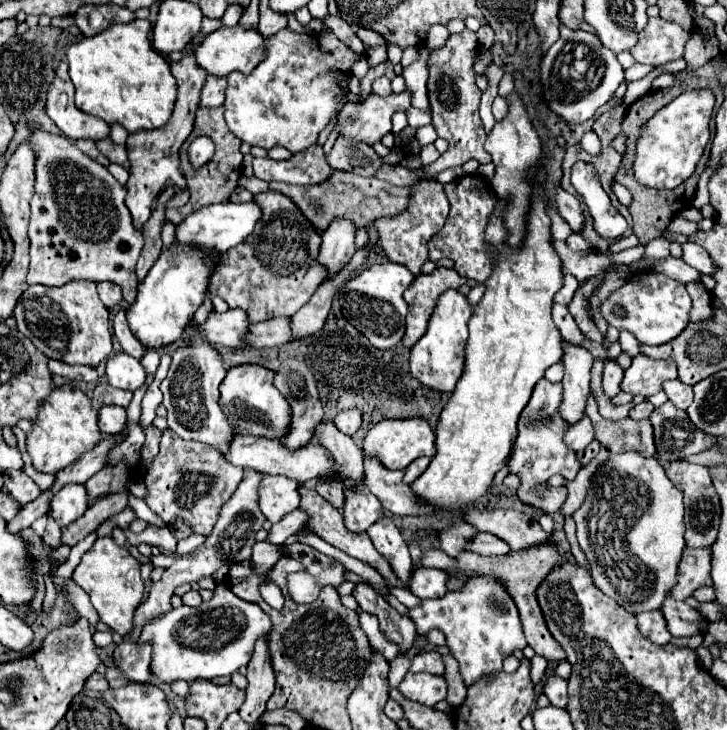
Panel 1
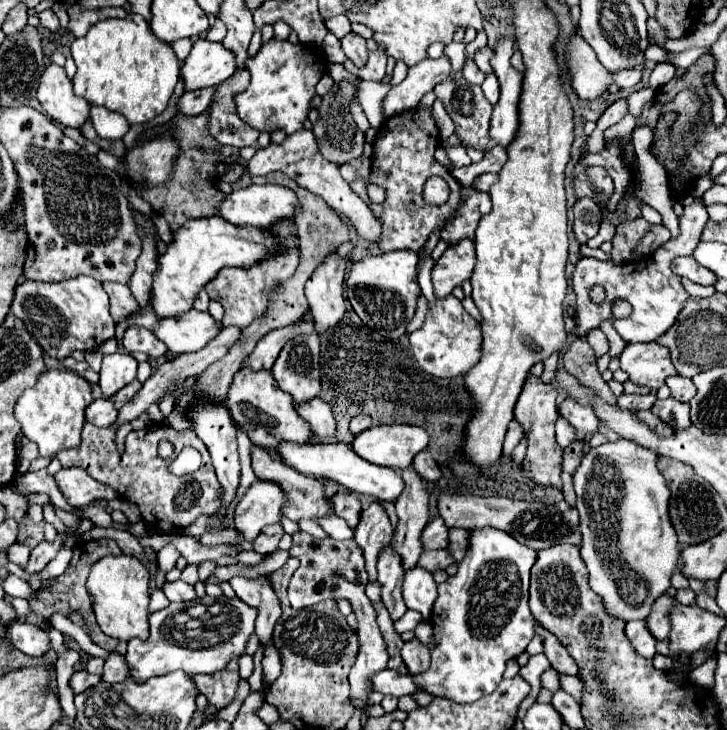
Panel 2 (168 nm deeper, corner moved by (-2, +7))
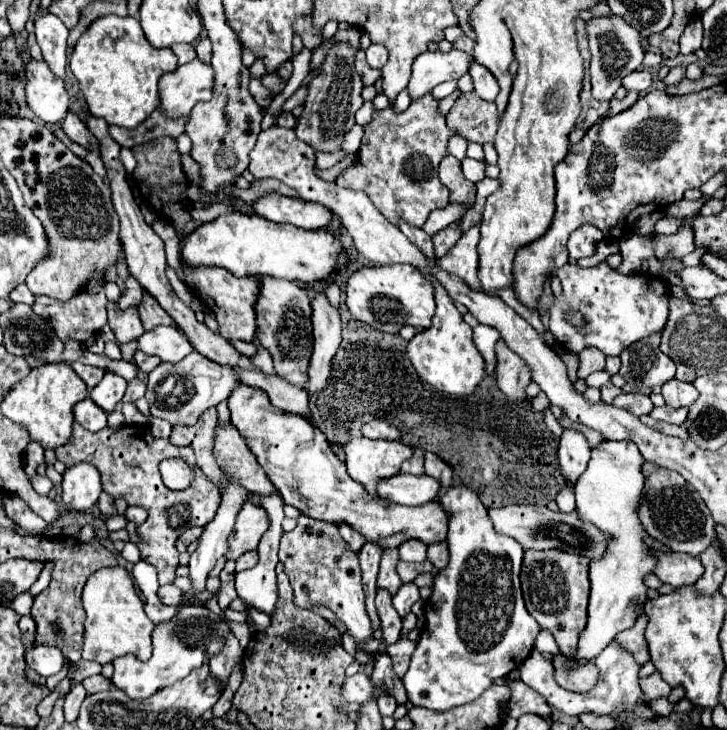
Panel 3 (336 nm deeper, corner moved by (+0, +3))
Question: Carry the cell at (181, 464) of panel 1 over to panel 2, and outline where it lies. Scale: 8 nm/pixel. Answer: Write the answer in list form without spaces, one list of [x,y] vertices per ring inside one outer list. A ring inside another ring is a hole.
[[[87,423],[81,433],[83,441],[77,449],[65,449],[57,453],[57,459],[63,467],[83,467],[93,479],[113,487],[117,493],[121,493],[127,501],[135,503],[141,511],[143,521],[157,529],[157,531],[175,531],[191,525],[197,515],[201,513],[215,513],[219,505],[223,503],[223,487],[219,485],[219,479],[215,475],[215,469],[211,465],[211,457],[207,453],[207,447],[203,441],[189,429],[175,431],[169,425],[167,427],[147,427],[143,431],[131,431],[125,441],[125,453],[119,455],[115,447],[115,427],[95,427]],[[161,439],[171,441],[175,447],[197,447],[197,451],[203,457],[203,465],[191,473],[191,475],[171,475],[167,459],[161,459],[157,455],[157,445]]]

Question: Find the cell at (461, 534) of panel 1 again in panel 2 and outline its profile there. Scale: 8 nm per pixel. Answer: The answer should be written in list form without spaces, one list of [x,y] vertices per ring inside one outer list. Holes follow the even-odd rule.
[[[441,517],[427,523],[427,527],[423,529],[423,547],[425,549],[449,547],[449,527],[443,523]]]

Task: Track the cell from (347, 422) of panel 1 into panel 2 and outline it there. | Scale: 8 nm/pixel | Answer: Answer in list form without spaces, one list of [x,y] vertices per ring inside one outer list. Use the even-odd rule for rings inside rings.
[[[355,415],[351,419],[351,423],[349,423],[349,431],[353,433],[353,437],[357,437],[361,431],[369,429],[371,425],[373,425],[373,419],[371,417],[367,417],[367,415]]]

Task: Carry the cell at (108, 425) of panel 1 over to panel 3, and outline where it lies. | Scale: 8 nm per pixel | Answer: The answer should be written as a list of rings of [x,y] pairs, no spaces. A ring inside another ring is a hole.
[[[83,399],[73,407],[75,421],[79,421],[87,431],[101,431],[107,427],[107,415],[91,399]]]

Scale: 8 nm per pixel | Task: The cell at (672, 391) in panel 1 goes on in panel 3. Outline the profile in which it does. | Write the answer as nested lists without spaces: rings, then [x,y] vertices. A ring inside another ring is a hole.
[[[671,379],[661,387],[661,395],[669,407],[689,407],[697,399],[697,389],[693,383]]]

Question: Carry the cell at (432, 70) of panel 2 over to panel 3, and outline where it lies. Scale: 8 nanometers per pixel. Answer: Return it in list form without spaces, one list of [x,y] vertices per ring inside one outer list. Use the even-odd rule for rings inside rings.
[[[451,49],[447,53],[443,51],[425,51],[421,53],[415,61],[413,61],[413,77],[409,81],[409,93],[411,93],[411,99],[419,99],[423,97],[425,93],[429,93],[435,85],[443,83],[443,81],[451,81],[451,79],[459,79],[461,75],[465,75],[473,63],[473,55],[465,53],[465,51],[459,51],[459,49]]]

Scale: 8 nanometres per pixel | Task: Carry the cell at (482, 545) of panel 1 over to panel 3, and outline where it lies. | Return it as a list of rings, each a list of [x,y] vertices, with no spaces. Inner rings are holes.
[[[433,543],[427,547],[427,559],[433,563],[435,569],[445,569],[449,563],[449,553],[447,553],[447,543]]]

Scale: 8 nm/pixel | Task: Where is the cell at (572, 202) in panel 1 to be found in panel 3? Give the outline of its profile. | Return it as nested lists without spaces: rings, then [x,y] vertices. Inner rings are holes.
[[[583,225],[577,231],[571,233],[569,241],[567,241],[567,249],[569,249],[569,257],[573,261],[581,259],[581,257],[591,257],[597,251],[597,245],[601,243],[603,233],[599,229],[595,229],[593,225]]]

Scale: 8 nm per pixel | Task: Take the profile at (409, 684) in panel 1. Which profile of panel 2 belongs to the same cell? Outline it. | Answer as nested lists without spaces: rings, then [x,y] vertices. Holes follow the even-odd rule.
[[[385,669],[377,675],[373,675],[371,681],[373,681],[375,691],[381,691],[383,695],[391,695],[397,699],[405,697],[405,695],[413,695],[419,691],[419,685],[415,685],[415,679],[411,673],[401,675],[401,673],[395,673],[391,669]]]

